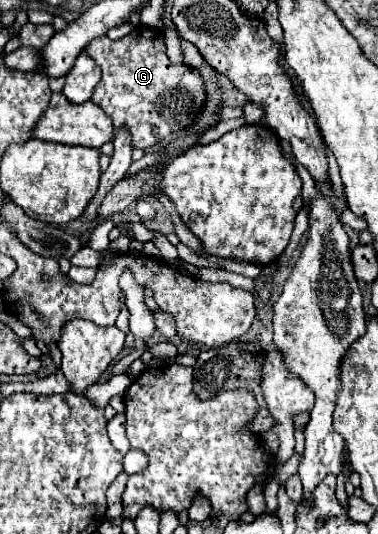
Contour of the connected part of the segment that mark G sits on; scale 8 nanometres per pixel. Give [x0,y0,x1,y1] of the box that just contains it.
[86,24,206,150]

